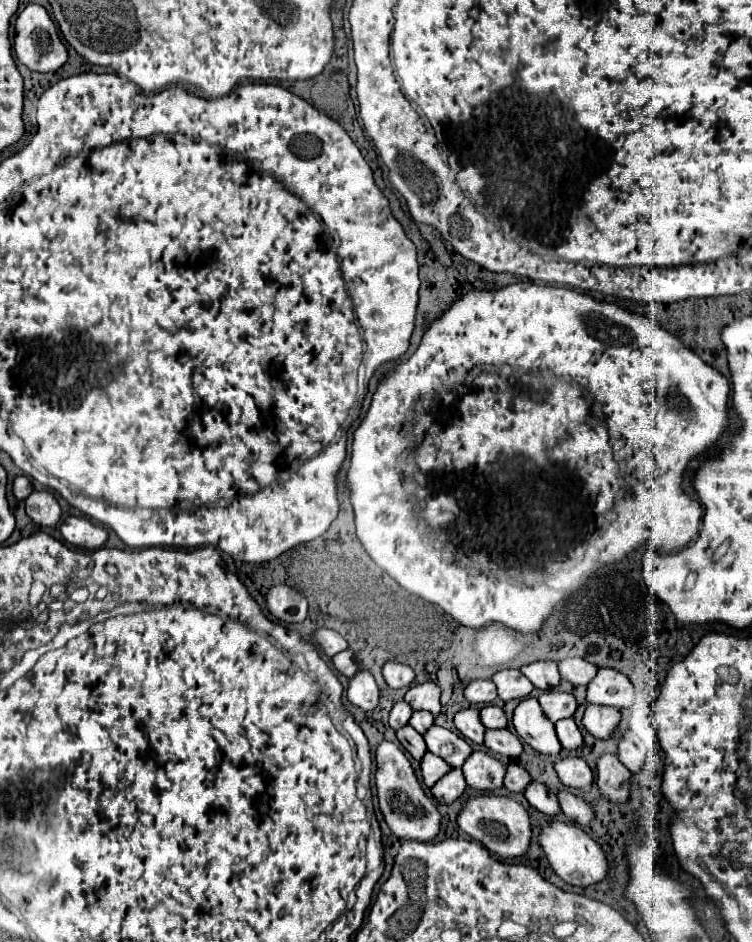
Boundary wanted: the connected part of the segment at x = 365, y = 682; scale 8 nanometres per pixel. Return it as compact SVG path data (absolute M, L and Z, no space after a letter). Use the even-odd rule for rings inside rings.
M365 670L349 678L347 700L361 710L373 710L379 704L379 688L375 684L375 678Z

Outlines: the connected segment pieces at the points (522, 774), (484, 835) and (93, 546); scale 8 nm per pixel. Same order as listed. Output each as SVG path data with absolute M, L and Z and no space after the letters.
M509 764L507 766L507 774L505 774L505 780L503 780L503 786L509 792L523 792L523 788L529 782L531 782L531 776L523 766L519 766L519 764Z
M471 796L463 804L461 812L457 814L459 828L469 834L473 840L481 842L489 848L489 852L501 856L501 858L517 858L523 856L531 842L531 826L529 826L529 814L527 810L515 802L509 796Z
M69 516L59 530L65 542L85 550L97 550L107 540L107 530L83 516Z

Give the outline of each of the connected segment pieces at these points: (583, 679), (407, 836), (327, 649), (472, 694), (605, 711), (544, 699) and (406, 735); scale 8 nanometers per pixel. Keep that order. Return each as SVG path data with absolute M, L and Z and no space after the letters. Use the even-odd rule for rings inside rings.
M565 658L559 662L559 672L561 672L561 678L569 680L571 684L587 686L595 678L597 666L593 666L583 658Z
M383 740L375 750L375 766L377 766L375 786L377 786L379 808L389 830L401 840L419 840L419 842L433 840L439 834L441 816L435 804L425 796L421 784L417 782L407 756L393 742Z
M317 628L317 630L313 632L313 642L315 642L329 658L335 656L337 652L343 652L343 650L347 648L345 638L343 638L339 632L329 630L329 628Z
M473 680L467 684L463 694L471 704L491 704L497 698L495 684L491 680Z
M587 704L585 716L583 716L583 726L595 736L595 738L609 738L613 730L619 724L619 710L611 706L595 706Z
M543 692L539 696L539 704L551 722L557 722L565 716L573 716L577 710L575 696L567 692Z
M411 726L399 728L399 730L397 730L397 738L399 738L399 742L405 746L405 750L407 750L415 760L421 760L423 754L427 752L427 746L425 746L423 736L421 736L415 728L411 728Z

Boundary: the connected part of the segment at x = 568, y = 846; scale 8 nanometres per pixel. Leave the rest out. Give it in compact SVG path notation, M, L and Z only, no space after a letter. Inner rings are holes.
M553 820L545 826L541 826L537 840L539 840L539 846L545 852L551 868L555 870L555 874L559 878L563 878L567 884L591 886L605 878L605 874L607 874L605 854L603 854L601 846L595 840L591 840L591 836L587 836L579 826L575 826L571 822Z

